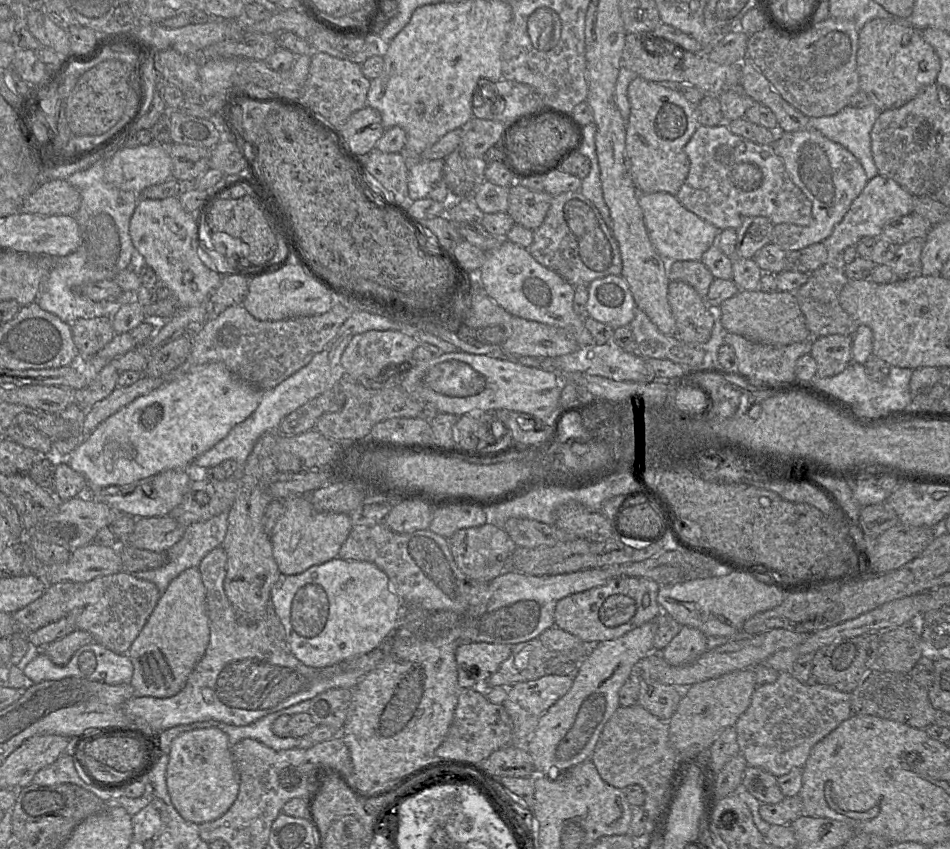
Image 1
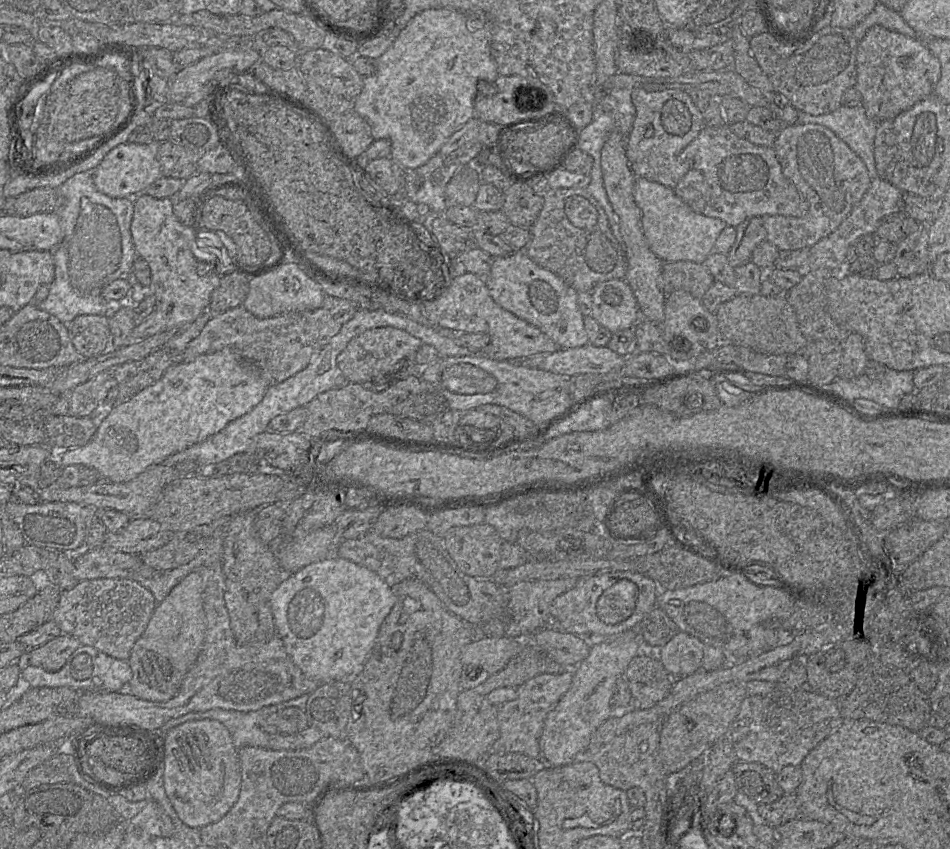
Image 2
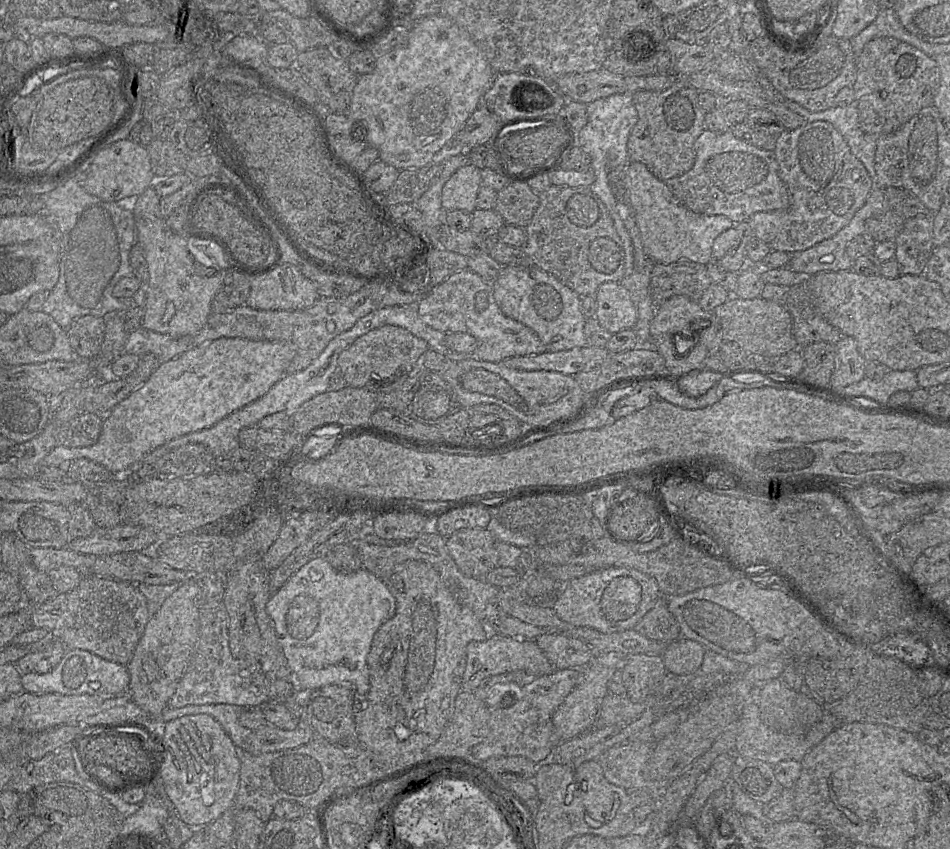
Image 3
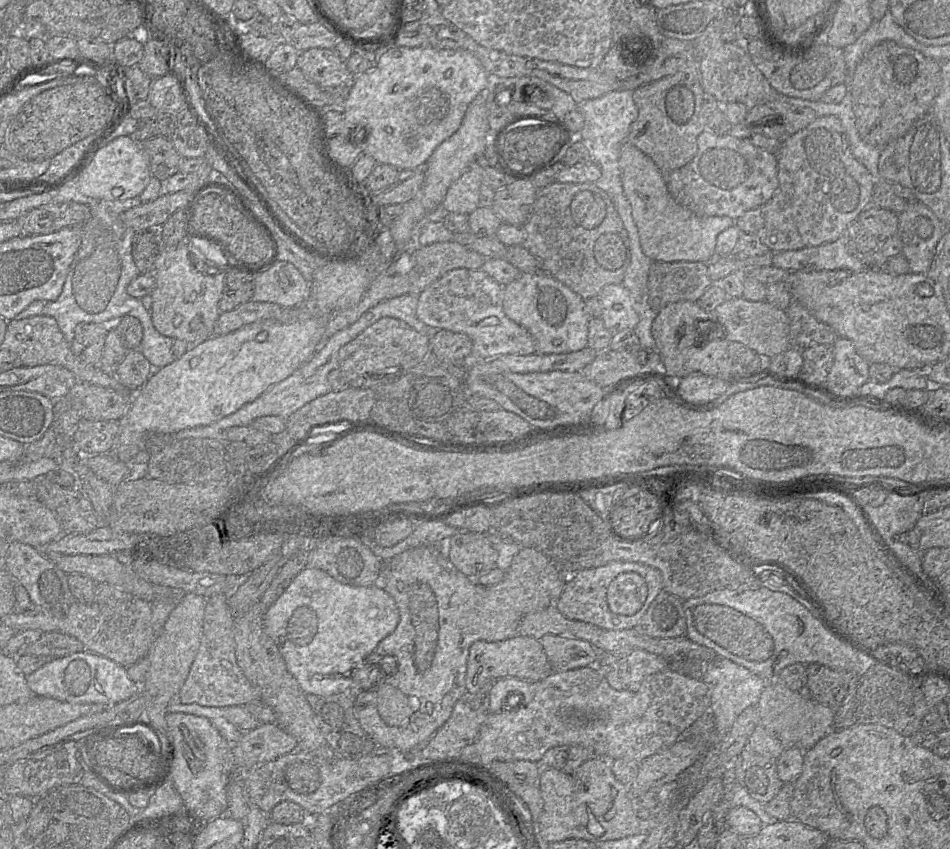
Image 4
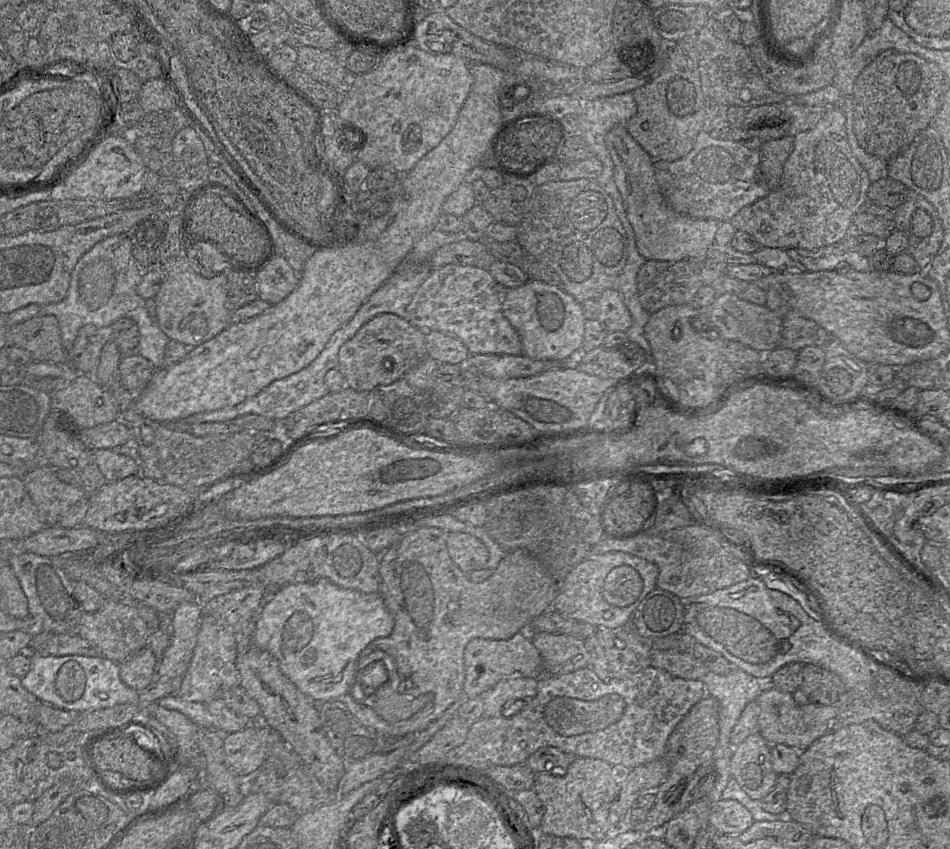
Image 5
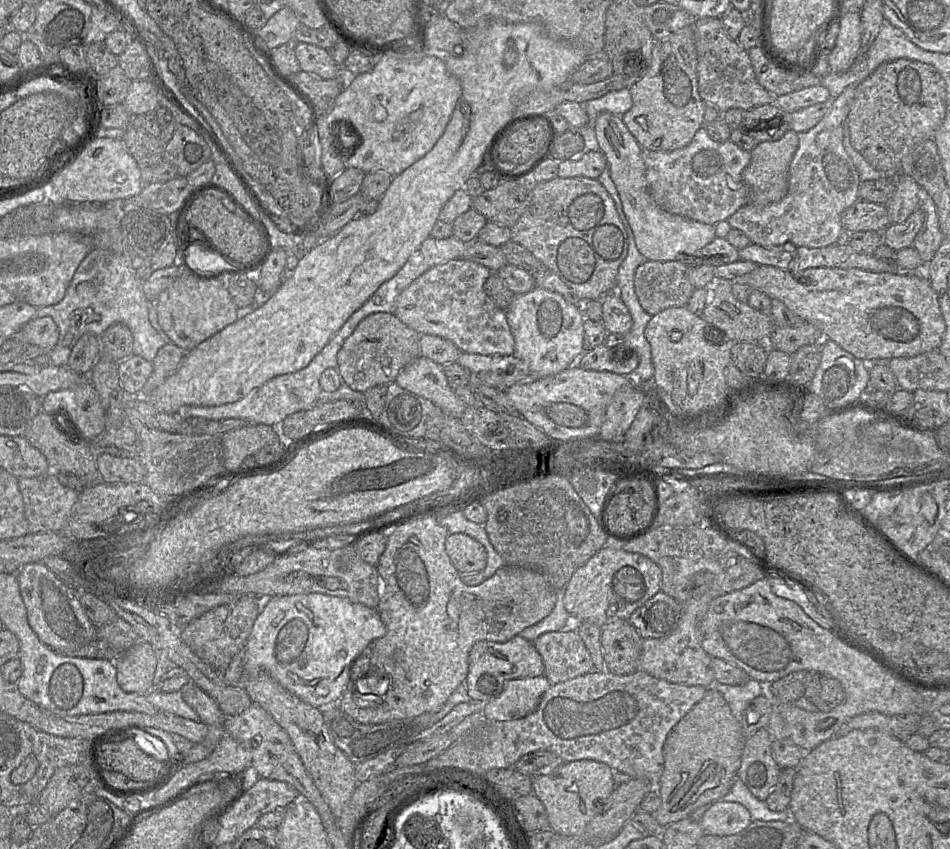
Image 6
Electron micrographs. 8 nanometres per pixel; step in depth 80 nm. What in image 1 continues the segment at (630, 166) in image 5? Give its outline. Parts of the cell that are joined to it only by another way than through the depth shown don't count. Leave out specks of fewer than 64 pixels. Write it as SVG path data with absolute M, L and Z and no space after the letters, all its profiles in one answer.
M667 192L639 193L644 223L656 251L667 261L700 261L702 254L716 243L721 230L687 210L676 195Z

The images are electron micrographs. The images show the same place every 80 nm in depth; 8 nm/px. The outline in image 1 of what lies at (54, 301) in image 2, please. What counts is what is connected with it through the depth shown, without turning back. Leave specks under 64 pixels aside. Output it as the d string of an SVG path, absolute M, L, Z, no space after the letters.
M98 161L88 169L76 172L66 179L71 186L80 192L82 197L80 209L74 215L80 230L80 244L73 253L61 258L55 258L54 266L46 276L46 291L39 294L38 289L38 305L68 324L72 324L78 319L90 319L103 315L111 315L112 318L112 313L108 313L108 302L91 300L82 293L82 287L88 283L114 279L121 271L129 267L137 267L137 264L140 266L145 265L140 261L139 253L135 249L129 234L130 220L139 197L134 192L124 191L109 184L104 177L104 164L104 161Z

